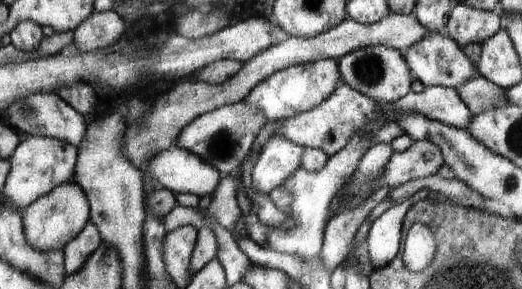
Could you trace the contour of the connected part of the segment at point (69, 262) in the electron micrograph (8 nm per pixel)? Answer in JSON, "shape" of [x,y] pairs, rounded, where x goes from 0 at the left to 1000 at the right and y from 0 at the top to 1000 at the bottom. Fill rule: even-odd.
{"shape":[[[169,765],[157,803],[121,858],[126,927],[146,941],[149,927],[165,913],[165,900],[176,886],[192,844],[195,844],[195,824],[188,789],[176,765]]]}

